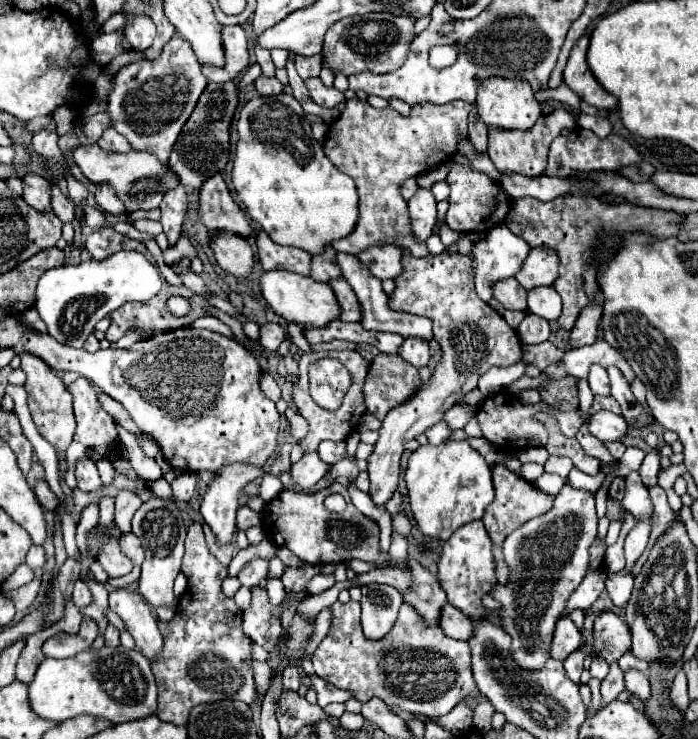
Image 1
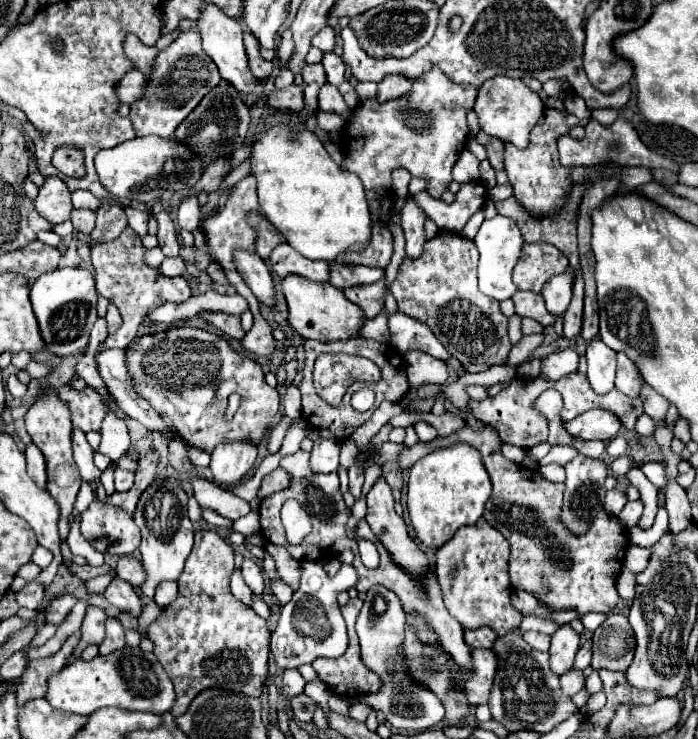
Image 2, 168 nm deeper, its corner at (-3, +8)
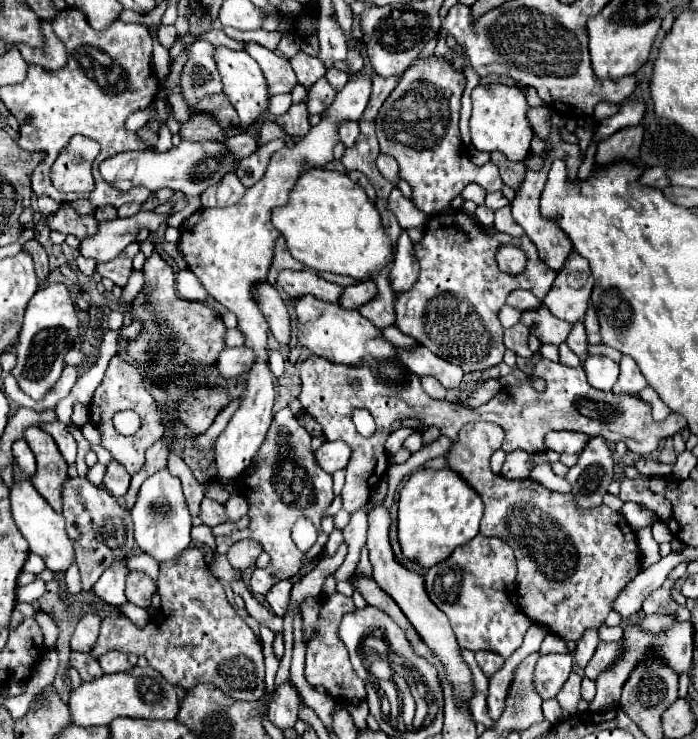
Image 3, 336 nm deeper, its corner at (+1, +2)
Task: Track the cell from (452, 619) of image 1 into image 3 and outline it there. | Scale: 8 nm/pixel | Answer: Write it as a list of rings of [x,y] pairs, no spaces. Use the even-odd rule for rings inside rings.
[[[476,651],[476,661],[478,661],[480,669],[488,677],[492,675],[492,671],[498,671],[502,667],[502,663],[504,663],[504,659],[498,653],[494,653],[494,651]]]

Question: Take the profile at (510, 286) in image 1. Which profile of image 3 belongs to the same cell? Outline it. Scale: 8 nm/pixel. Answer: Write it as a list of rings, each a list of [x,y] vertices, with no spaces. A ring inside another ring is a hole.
[[[540,305],[538,309],[530,309],[530,311],[522,311],[520,321],[530,329],[532,335],[536,335],[542,343],[554,343],[560,345],[566,341],[568,331],[570,331],[570,323],[556,319],[546,305]]]

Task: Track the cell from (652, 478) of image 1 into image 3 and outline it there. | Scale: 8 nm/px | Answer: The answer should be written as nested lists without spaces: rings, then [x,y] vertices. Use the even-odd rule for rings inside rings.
[[[654,521],[652,523],[652,533],[654,533],[656,543],[670,543],[674,539],[674,535],[670,533],[668,525],[664,525],[664,521]]]

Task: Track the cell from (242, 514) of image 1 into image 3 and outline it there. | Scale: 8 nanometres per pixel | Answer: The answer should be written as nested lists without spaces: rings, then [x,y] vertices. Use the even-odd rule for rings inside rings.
[[[204,497],[202,503],[200,503],[200,519],[204,525],[208,527],[216,527],[224,521],[228,521],[228,515],[226,515],[226,507],[214,499],[208,499]]]

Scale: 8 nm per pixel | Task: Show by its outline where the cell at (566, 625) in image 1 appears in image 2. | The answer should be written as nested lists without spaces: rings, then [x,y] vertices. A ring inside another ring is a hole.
[[[570,625],[560,627],[552,635],[552,645],[550,645],[550,651],[548,651],[552,673],[564,675],[566,671],[572,669],[578,645],[580,645],[580,635]]]

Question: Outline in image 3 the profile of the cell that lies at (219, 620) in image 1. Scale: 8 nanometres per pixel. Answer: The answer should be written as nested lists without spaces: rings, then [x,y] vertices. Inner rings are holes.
[[[190,547],[180,555],[180,563],[164,563],[160,567],[160,597],[162,607],[160,613],[156,613],[150,623],[143,629],[136,627],[126,615],[112,613],[102,619],[100,637],[96,641],[96,647],[92,649],[92,655],[98,657],[102,651],[120,649],[124,653],[144,655],[148,659],[148,665],[152,665],[170,685],[182,687],[184,691],[190,691],[192,687],[200,683],[212,683],[232,699],[240,701],[258,701],[264,693],[264,655],[258,635],[246,625],[246,621],[236,613],[236,609],[228,603],[224,595],[224,587],[209,571],[205,563],[204,552],[201,548]]]

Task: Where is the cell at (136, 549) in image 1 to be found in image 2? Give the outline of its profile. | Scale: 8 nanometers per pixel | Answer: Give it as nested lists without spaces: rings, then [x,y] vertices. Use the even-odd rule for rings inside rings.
[[[94,499],[82,511],[80,533],[100,553],[130,555],[140,547],[140,529],[124,509]]]

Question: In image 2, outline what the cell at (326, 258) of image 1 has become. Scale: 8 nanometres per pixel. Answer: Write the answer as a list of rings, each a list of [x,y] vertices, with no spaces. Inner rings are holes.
[[[334,261],[332,263],[332,273],[330,273],[330,283],[336,289],[348,289],[348,287],[356,287],[356,285],[376,283],[382,277],[384,277],[384,269],[352,267],[352,265],[342,265],[342,263]]]

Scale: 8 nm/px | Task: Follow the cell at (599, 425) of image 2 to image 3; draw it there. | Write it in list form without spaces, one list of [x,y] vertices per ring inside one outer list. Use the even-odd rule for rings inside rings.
[[[552,431],[546,435],[546,449],[556,453],[582,453],[592,437],[578,431]]]

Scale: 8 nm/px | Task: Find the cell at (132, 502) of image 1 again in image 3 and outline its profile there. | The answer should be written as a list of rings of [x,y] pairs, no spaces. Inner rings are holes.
[[[112,461],[112,463],[108,465],[106,477],[104,477],[104,487],[106,487],[114,497],[124,497],[126,491],[128,491],[128,485],[130,485],[130,475],[128,475],[128,471],[126,471],[120,463]]]

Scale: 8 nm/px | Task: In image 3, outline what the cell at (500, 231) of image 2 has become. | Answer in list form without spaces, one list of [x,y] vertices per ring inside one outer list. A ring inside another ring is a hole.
[[[512,291],[508,295],[506,303],[510,307],[514,307],[514,309],[520,309],[520,311],[528,311],[528,309],[534,309],[534,307],[540,305],[540,301],[532,293],[528,293],[528,291]]]

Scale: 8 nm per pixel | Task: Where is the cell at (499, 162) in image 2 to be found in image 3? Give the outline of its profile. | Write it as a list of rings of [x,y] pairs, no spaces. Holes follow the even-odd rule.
[[[492,151],[492,153],[490,153],[490,159],[492,159],[492,163],[500,169],[502,181],[504,181],[508,187],[516,189],[516,183],[520,183],[520,175],[524,173],[524,165],[506,159],[504,155],[500,155],[500,151]]]

